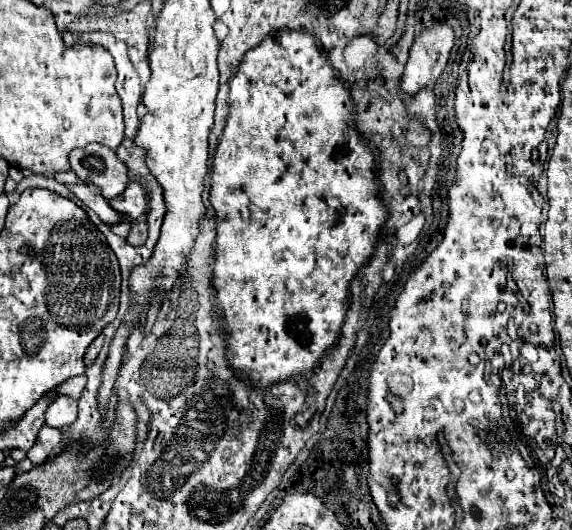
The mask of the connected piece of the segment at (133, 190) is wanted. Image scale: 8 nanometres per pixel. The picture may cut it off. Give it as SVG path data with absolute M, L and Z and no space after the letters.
M130 183L122 195L108 201L112 209L116 209L120 215L124 215L130 221L136 221L136 217L144 215L148 211L144 189L138 183Z

